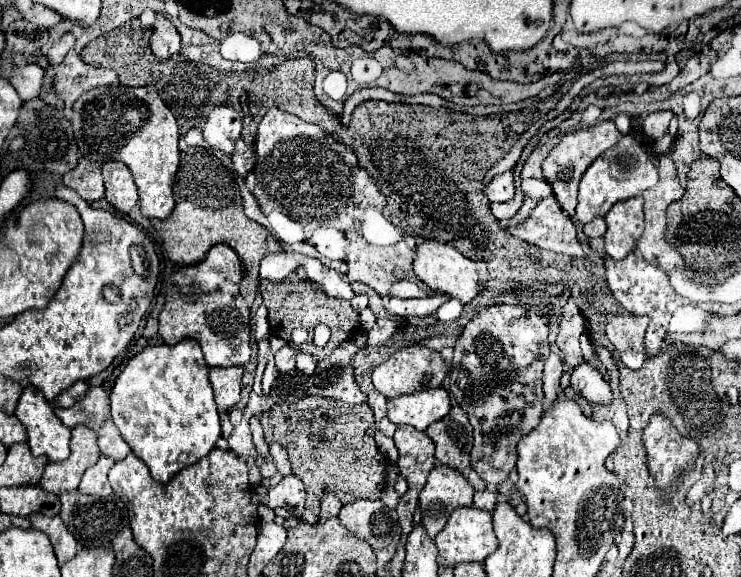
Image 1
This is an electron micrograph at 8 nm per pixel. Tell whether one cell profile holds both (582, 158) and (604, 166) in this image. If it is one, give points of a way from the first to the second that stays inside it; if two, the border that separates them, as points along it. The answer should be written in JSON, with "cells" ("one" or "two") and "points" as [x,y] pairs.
{"cells":"two","points":[[573,217],[577,206],[579,185],[584,172],[606,150],[617,144],[623,135]]}

